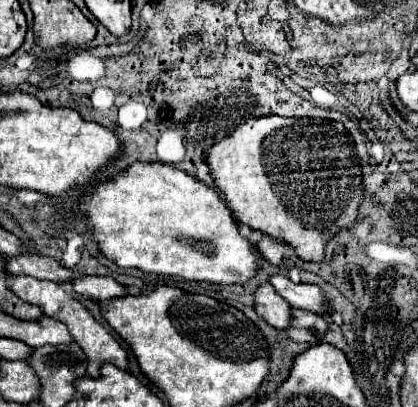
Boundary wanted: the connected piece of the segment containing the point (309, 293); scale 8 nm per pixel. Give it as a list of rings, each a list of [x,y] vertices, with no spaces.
[[[271,275],[269,281],[275,287],[275,291],[279,291],[279,295],[283,295],[283,299],[287,299],[287,303],[291,303],[291,307],[315,311],[315,313],[327,317],[329,301],[317,285],[297,285],[291,279],[287,279],[285,275]]]

